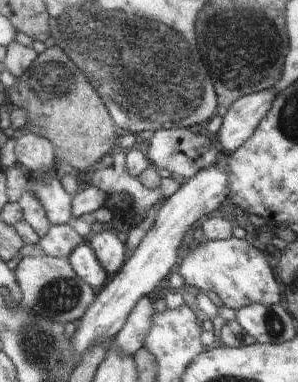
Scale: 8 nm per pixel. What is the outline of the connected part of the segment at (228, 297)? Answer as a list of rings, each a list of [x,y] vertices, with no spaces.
[[[229,237],[218,241],[207,241],[194,246],[193,252],[187,254],[180,266],[180,275],[187,288],[207,290],[221,298],[229,308],[240,308],[255,305],[277,304],[281,300],[281,288],[265,260],[265,256],[245,239]]]

